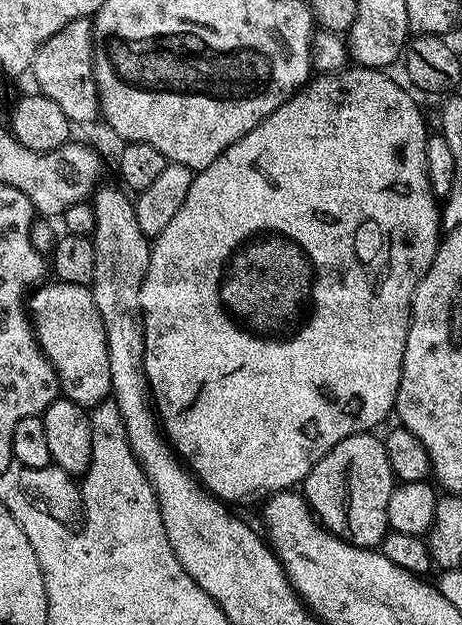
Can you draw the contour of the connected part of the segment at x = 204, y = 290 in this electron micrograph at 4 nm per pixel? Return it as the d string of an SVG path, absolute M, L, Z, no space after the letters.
M354 64L333 74L319 73L317 76L311 77L302 89L294 91L293 96L287 102L280 104L280 108L276 108L276 112L272 112L260 124L256 124L256 128L252 128L252 132L248 132L243 138L236 140L236 144L232 144L223 154L216 156L216 160L212 160L212 164L208 164L208 168L199 170L193 175L190 179L191 188L188 190L187 199L184 200L172 220L165 225L164 230L153 239L150 247L148 272L142 281L142 326L146 330L144 368L150 381L150 393L160 419L160 425L166 437L170 439L170 445L174 447L178 457L214 497L222 499L227 504L235 504L234 502L248 497L249 494L269 496L275 492L297 487L306 481L308 472L312 472L314 465L325 454L332 452L332 448L336 448L336 444L340 444L340 440L353 434L377 431L379 429L377 426L389 414L391 417L394 410L394 401L398 395L400 376L404 368L404 344L408 344L412 300L420 280L428 272L438 251L442 220L439 199L434 197L428 180L428 164L426 163L428 129L426 130L425 124L422 123L422 110L414 103L413 96L415 97L415 95L401 81L399 81L400 83L393 82L386 74L389 73L382 68Z

